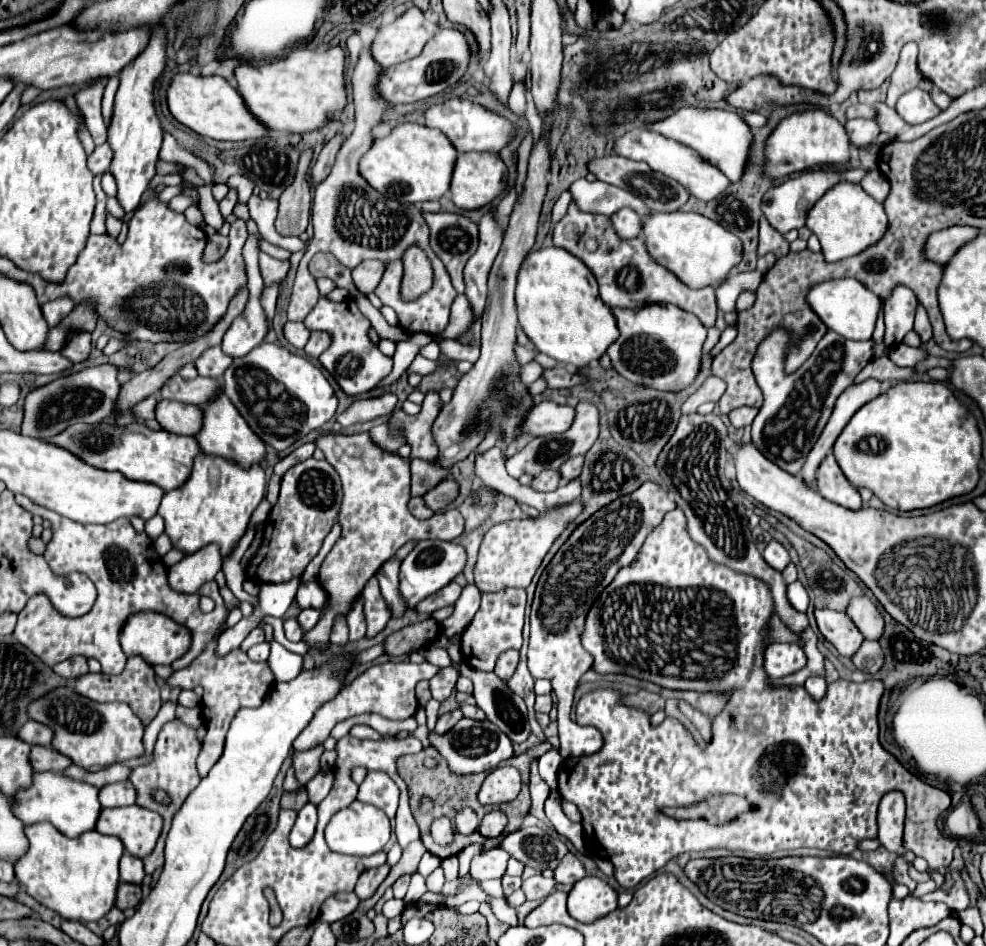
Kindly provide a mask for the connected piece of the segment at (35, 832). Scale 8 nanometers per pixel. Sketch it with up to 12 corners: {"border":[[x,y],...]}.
{"border":[[28,825],[16,881],[62,919],[114,907],[120,839]]}

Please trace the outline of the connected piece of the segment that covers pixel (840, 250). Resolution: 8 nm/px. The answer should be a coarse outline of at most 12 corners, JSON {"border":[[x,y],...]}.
{"border":[[860,185],[828,189],[806,227],[832,263],[862,253],[888,227]]}

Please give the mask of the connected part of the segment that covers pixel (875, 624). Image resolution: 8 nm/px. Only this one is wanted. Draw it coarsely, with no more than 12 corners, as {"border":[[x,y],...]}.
{"border":[[866,595],[854,597],[846,615],[864,639],[880,639],[884,619]]}

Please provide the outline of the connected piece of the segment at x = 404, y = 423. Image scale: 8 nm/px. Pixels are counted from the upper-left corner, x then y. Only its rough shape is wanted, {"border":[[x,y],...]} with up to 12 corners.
{"border":[[428,391],[418,415],[392,411],[392,435],[412,447],[408,461],[434,463],[438,447],[432,423],[442,409],[438,391]]}

